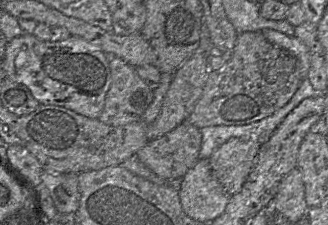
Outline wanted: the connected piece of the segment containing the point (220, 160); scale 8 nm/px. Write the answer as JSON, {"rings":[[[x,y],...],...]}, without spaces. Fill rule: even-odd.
{"rings":[[[231,138],[208,158],[211,172],[228,195],[237,193],[247,179],[261,144]]]}

